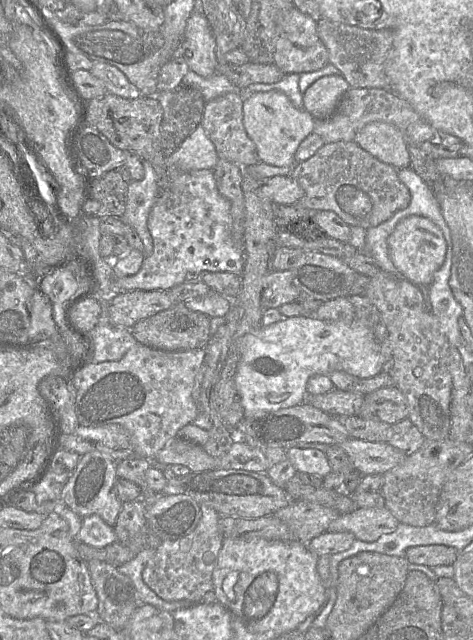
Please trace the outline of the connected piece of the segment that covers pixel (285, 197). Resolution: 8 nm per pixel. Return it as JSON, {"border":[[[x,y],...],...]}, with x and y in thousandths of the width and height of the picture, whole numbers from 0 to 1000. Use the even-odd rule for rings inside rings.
{"border":[[[611,273],[579,275],[548,283],[543,305],[581,320],[619,320],[641,309],[643,297]]]}

